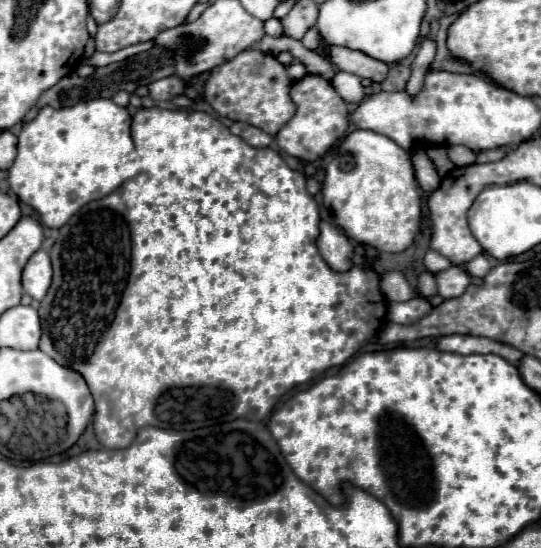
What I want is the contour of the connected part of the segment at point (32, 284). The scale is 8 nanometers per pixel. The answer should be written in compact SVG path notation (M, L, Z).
M38 250L32 254L28 264L22 272L22 288L26 294L30 294L34 300L42 300L50 288L52 282L52 264L50 256L44 250Z

